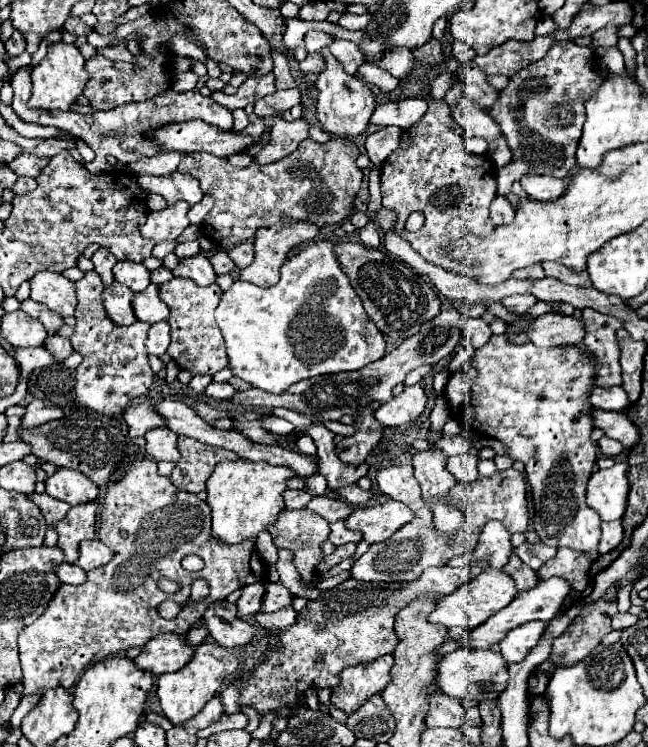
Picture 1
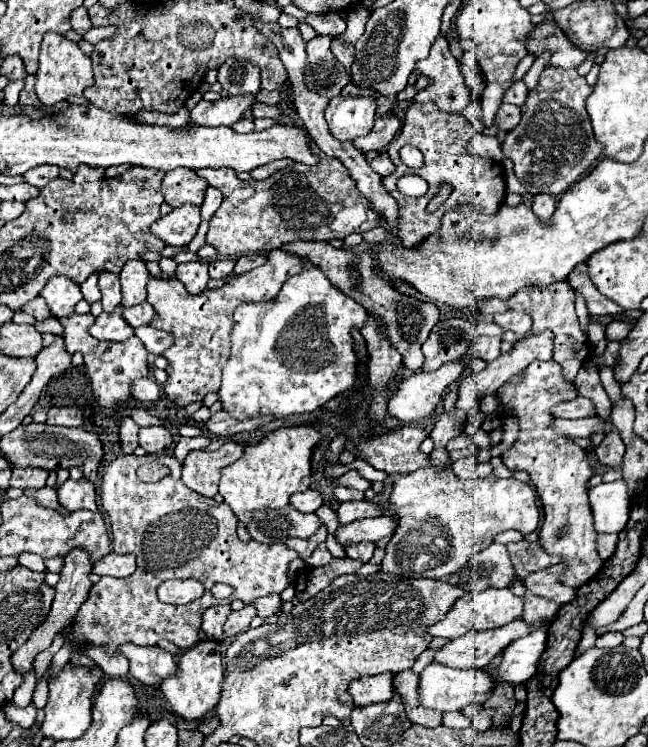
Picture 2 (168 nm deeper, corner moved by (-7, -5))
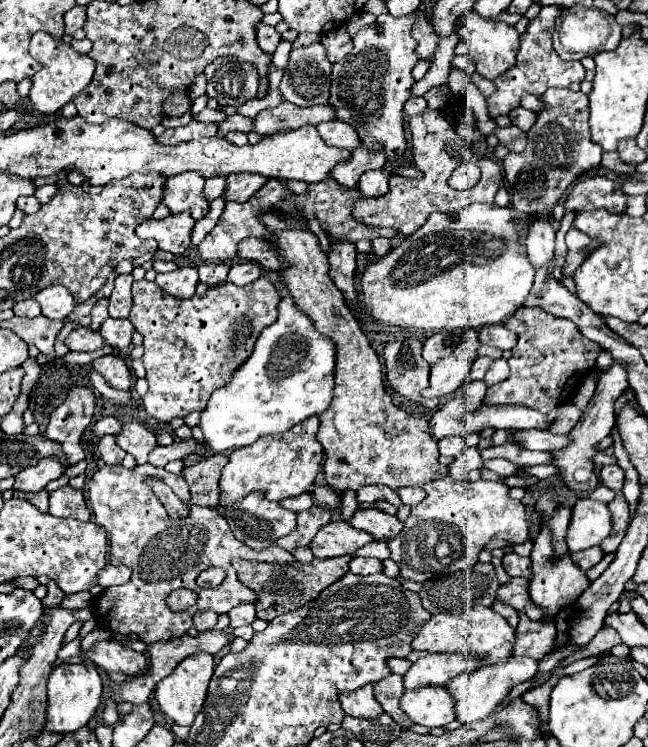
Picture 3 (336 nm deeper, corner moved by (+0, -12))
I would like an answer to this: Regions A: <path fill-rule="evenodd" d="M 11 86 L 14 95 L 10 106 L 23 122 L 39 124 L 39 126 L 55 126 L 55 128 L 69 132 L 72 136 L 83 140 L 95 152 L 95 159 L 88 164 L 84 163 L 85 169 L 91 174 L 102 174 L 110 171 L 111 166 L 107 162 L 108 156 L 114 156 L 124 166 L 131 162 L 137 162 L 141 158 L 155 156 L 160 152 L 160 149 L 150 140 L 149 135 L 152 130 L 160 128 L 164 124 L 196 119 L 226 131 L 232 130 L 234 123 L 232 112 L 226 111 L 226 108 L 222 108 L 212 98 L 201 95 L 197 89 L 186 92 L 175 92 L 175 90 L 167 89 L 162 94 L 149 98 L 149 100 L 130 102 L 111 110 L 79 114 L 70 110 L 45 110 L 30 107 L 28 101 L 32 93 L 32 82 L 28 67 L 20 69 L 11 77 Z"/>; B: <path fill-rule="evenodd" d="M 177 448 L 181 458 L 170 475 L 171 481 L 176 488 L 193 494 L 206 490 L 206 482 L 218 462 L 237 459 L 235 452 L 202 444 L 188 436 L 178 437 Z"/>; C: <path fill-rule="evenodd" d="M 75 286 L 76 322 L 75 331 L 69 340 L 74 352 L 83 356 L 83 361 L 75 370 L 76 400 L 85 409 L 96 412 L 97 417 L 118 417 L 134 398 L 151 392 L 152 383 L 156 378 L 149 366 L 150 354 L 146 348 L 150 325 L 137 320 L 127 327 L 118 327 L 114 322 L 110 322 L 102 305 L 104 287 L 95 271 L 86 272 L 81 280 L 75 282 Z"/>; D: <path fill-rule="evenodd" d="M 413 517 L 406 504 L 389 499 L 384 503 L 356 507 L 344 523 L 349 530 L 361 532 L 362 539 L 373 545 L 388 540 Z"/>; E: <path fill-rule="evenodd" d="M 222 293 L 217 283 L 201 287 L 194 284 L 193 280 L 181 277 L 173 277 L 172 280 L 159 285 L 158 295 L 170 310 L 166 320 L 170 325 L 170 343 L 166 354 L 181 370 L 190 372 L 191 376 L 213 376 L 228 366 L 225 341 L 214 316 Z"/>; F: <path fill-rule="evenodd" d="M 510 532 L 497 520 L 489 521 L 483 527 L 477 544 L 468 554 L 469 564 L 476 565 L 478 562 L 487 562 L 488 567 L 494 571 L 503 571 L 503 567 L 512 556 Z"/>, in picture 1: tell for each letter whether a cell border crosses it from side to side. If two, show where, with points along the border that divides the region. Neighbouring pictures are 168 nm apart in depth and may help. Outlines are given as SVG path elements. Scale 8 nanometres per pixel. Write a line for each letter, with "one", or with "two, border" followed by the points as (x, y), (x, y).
A: one
B: one
C: one
D: one
E: one
F: one

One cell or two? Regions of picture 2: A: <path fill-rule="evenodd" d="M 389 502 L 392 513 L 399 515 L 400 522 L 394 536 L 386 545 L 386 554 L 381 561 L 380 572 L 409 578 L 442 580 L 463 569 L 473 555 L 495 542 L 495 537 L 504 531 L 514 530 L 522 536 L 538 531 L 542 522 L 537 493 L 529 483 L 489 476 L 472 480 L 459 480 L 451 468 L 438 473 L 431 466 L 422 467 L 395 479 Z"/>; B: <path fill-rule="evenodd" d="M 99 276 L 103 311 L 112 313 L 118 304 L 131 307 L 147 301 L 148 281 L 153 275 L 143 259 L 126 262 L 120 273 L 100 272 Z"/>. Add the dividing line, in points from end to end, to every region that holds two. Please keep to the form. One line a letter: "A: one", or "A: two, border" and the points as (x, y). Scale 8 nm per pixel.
A: one
B: two, border (119, 273), (120, 288), (121, 303)

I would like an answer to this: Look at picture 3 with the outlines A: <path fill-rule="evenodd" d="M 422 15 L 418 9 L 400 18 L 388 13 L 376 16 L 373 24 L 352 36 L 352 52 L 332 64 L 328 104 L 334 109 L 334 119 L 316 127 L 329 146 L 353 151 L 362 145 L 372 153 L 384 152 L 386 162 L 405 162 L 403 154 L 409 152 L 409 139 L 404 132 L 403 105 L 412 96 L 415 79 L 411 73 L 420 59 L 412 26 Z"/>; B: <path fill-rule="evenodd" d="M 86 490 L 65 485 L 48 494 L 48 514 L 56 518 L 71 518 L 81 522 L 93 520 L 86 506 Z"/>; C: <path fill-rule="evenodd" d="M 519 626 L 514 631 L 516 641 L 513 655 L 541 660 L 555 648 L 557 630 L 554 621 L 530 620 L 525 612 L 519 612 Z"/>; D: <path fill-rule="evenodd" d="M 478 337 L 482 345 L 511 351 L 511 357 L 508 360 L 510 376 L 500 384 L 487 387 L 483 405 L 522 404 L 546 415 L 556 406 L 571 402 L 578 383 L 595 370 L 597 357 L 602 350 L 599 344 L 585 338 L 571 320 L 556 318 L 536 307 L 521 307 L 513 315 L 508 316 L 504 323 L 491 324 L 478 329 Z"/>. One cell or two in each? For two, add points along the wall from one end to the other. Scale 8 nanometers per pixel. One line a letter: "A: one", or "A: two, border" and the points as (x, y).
A: two, border (334, 119), (349, 123), (355, 129), (360, 144)
B: one
C: one
D: two, border (504, 323), (516, 335), (517, 339), (510, 350)

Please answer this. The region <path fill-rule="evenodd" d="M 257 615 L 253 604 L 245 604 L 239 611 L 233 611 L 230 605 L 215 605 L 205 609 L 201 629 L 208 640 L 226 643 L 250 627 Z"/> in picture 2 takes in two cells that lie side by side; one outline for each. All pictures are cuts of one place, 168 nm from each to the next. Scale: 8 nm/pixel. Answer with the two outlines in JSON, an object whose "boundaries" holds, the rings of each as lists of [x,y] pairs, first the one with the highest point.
{"boundaries":[[[[215,605],[205,609],[202,616],[201,629],[206,634],[208,640],[226,643],[224,624],[228,619],[230,612],[233,611],[230,605]]],[[[245,604],[239,611],[231,611],[223,628],[226,640],[233,639],[240,633],[247,631],[256,615],[256,608],[253,604]]]]}

